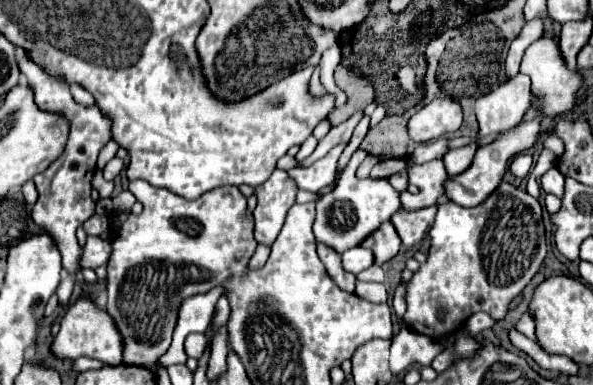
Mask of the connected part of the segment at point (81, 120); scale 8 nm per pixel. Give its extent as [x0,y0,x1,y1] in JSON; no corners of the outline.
[19,55,111,273]

